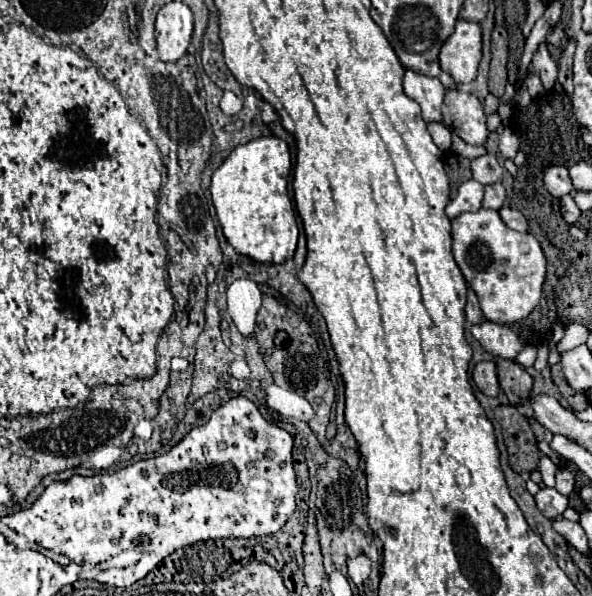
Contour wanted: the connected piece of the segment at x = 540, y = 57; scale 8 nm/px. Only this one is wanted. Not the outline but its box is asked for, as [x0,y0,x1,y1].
[533,43,557,89]

